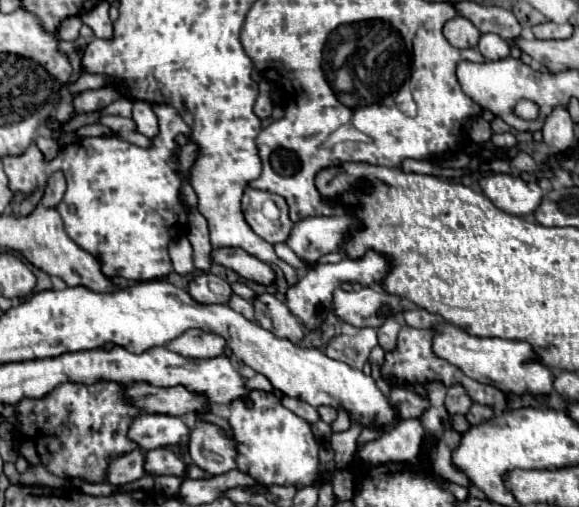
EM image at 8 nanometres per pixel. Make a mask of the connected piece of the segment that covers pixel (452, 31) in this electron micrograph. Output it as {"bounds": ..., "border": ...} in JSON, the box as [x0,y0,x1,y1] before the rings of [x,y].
{"bounds":[443,17,479,49],"border":[[[455,17],[445,23],[443,35],[457,49],[475,49],[479,43],[479,29],[465,17]]]}

